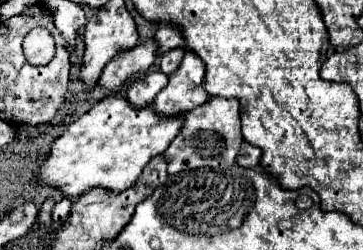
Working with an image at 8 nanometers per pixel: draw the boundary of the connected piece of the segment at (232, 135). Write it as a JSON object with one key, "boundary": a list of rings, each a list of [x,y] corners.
{"boundary":[[[212,97],[204,105],[186,113],[186,121],[178,137],[164,151],[164,157],[168,161],[168,173],[174,175],[186,169],[200,169],[200,167],[230,169],[236,163],[242,143],[244,137],[240,133],[240,101]]]}

